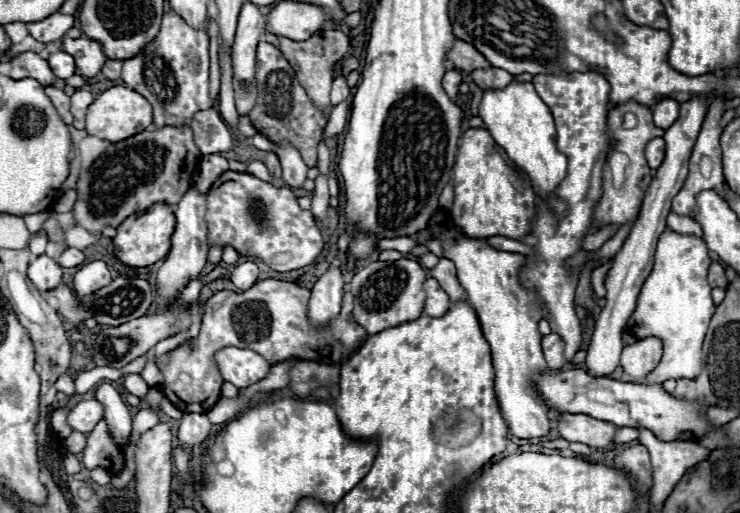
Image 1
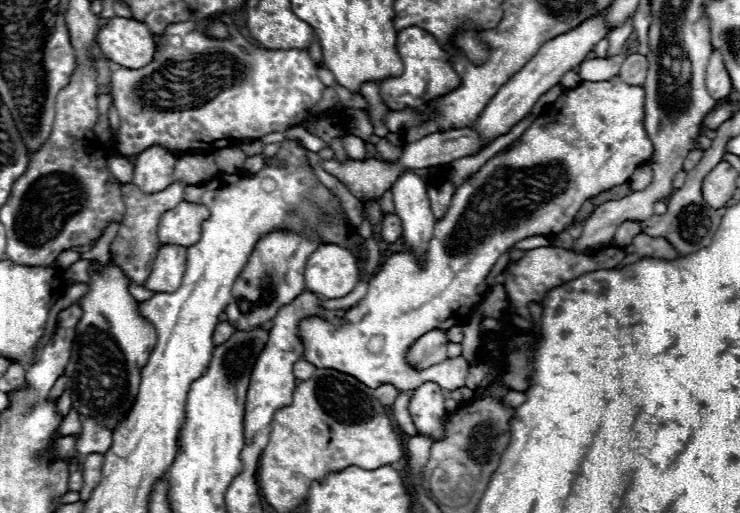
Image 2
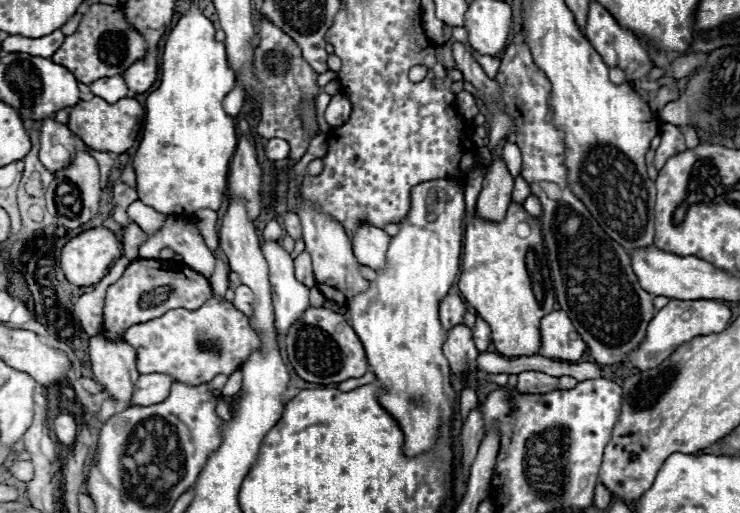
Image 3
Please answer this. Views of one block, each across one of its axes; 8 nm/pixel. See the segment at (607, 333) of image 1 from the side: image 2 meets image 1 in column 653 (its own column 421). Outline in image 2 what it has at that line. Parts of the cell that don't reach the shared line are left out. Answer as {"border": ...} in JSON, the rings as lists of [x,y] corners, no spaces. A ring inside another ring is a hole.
{"border":[[[404,174],[392,186],[394,208],[402,220],[402,240],[406,248],[412,248],[420,260],[428,250],[428,240],[432,238],[432,228],[436,218],[430,210],[430,200],[426,184],[418,174]]]}

